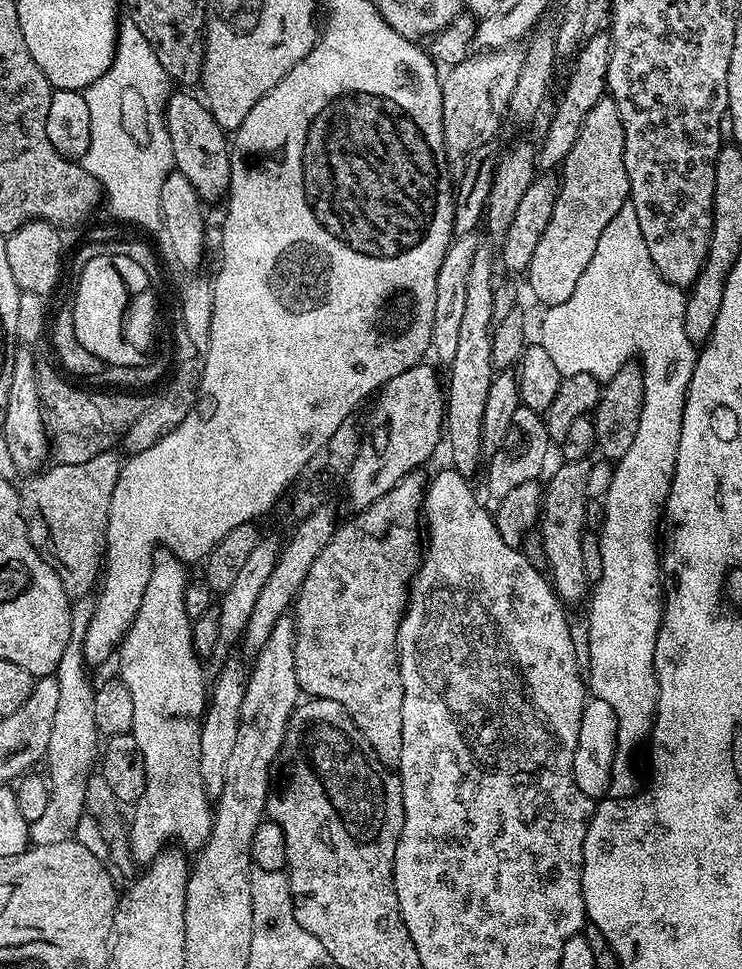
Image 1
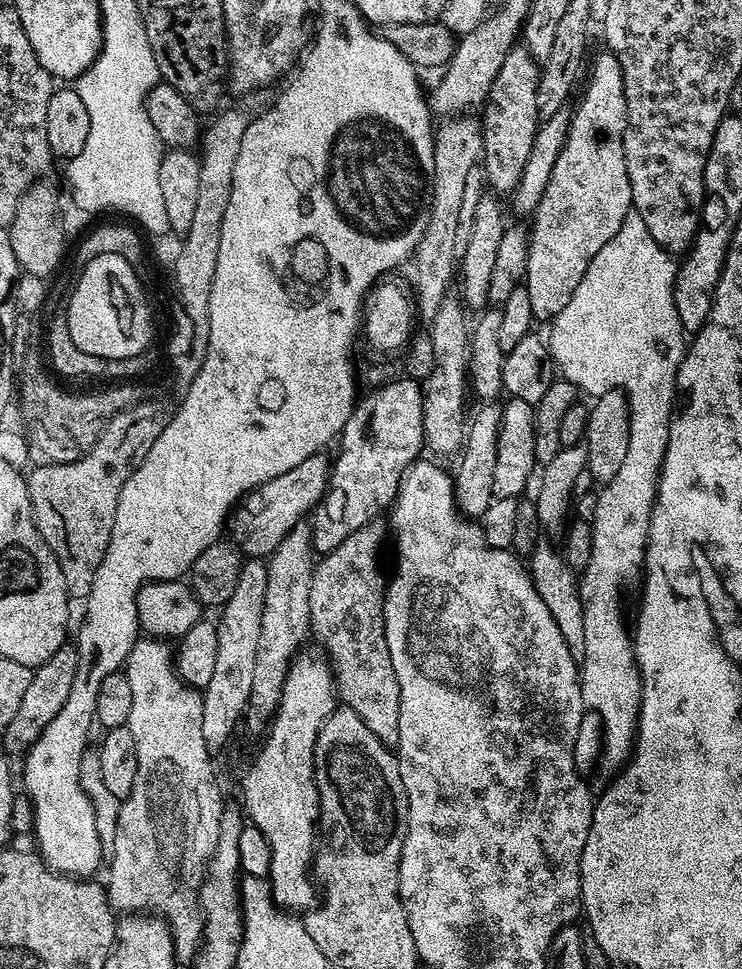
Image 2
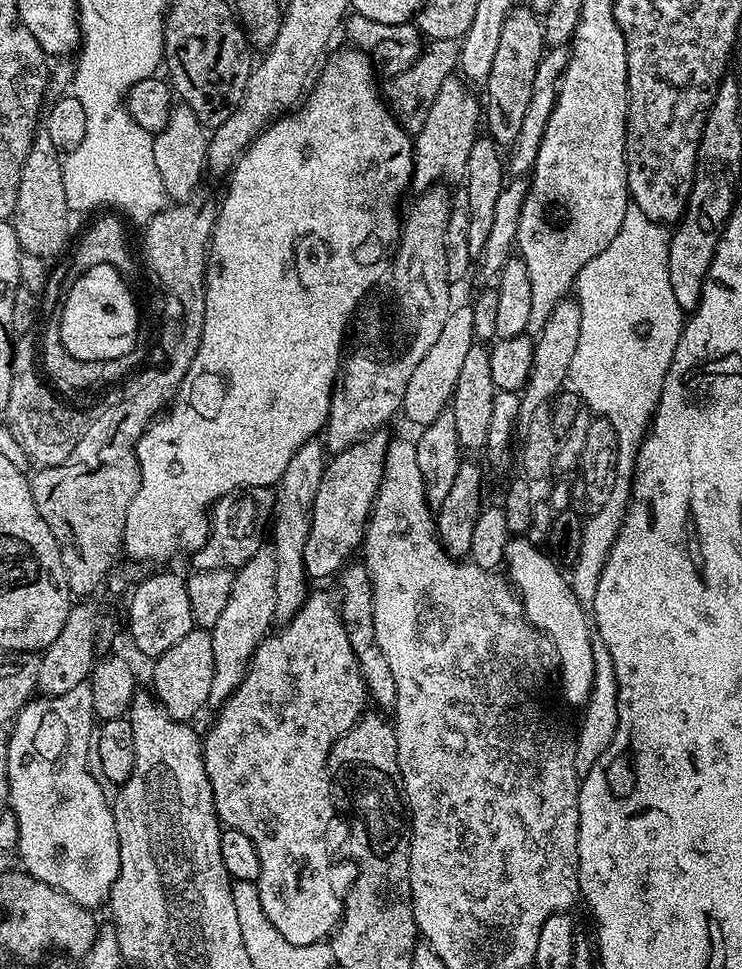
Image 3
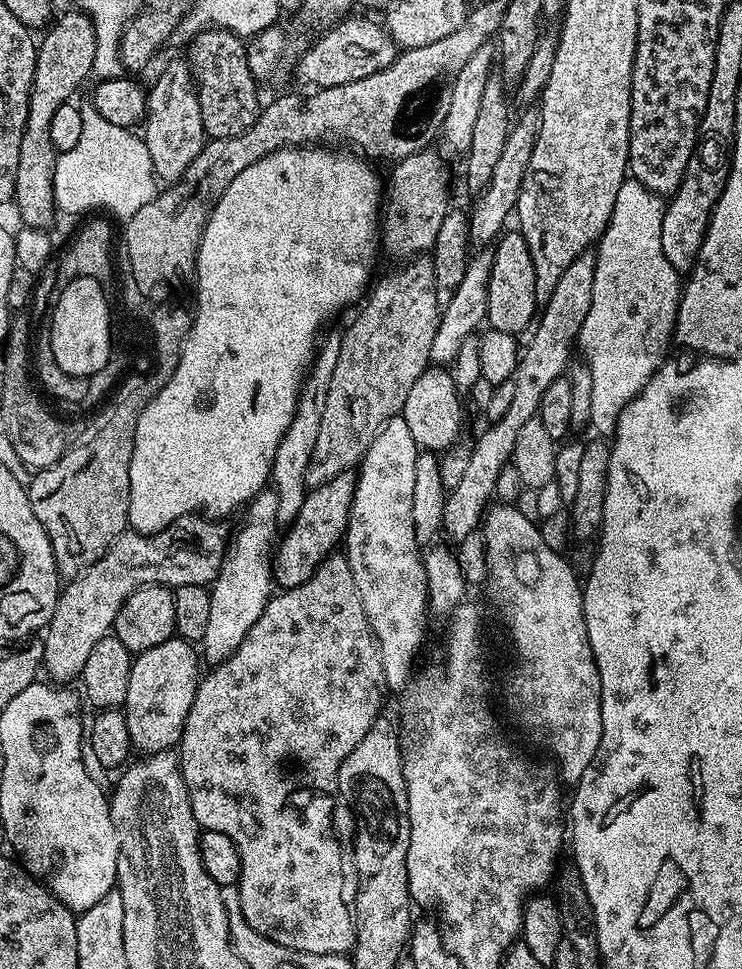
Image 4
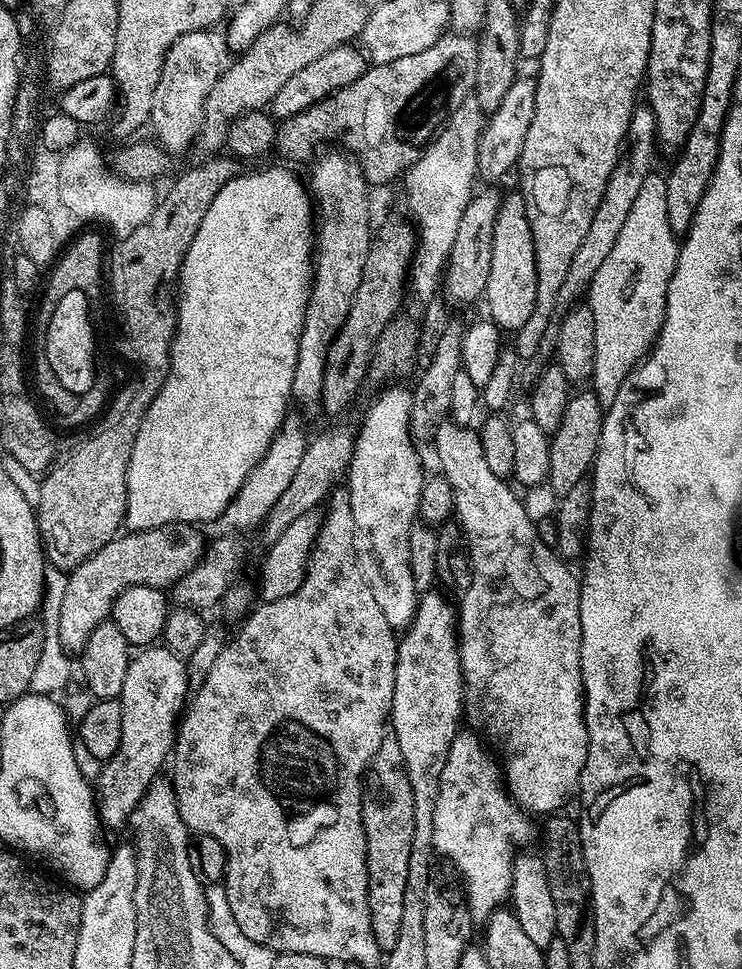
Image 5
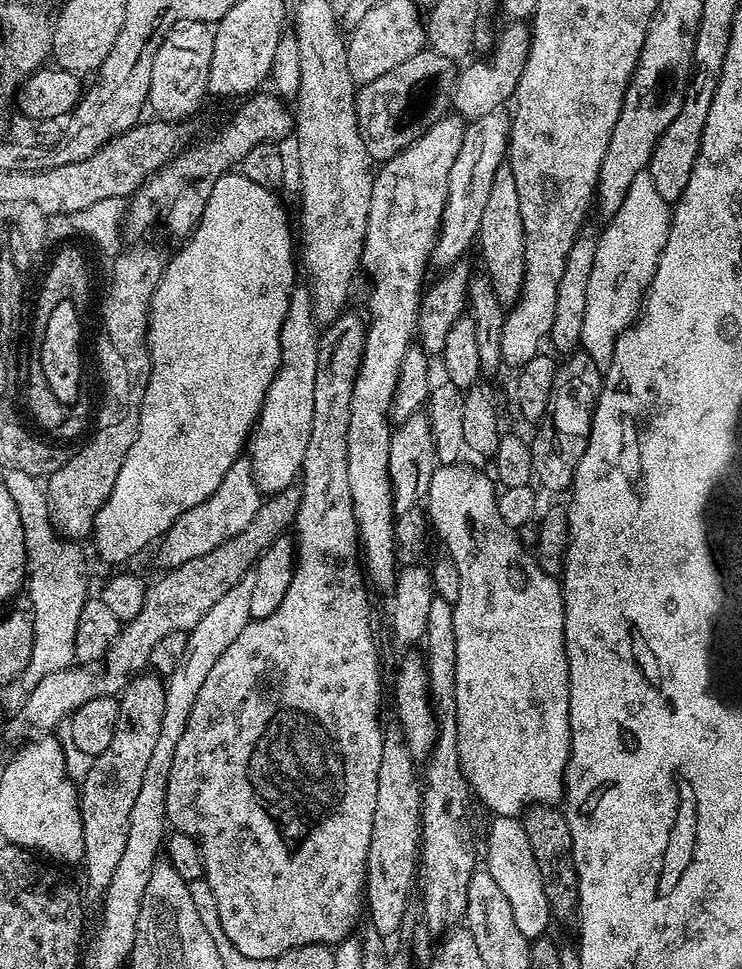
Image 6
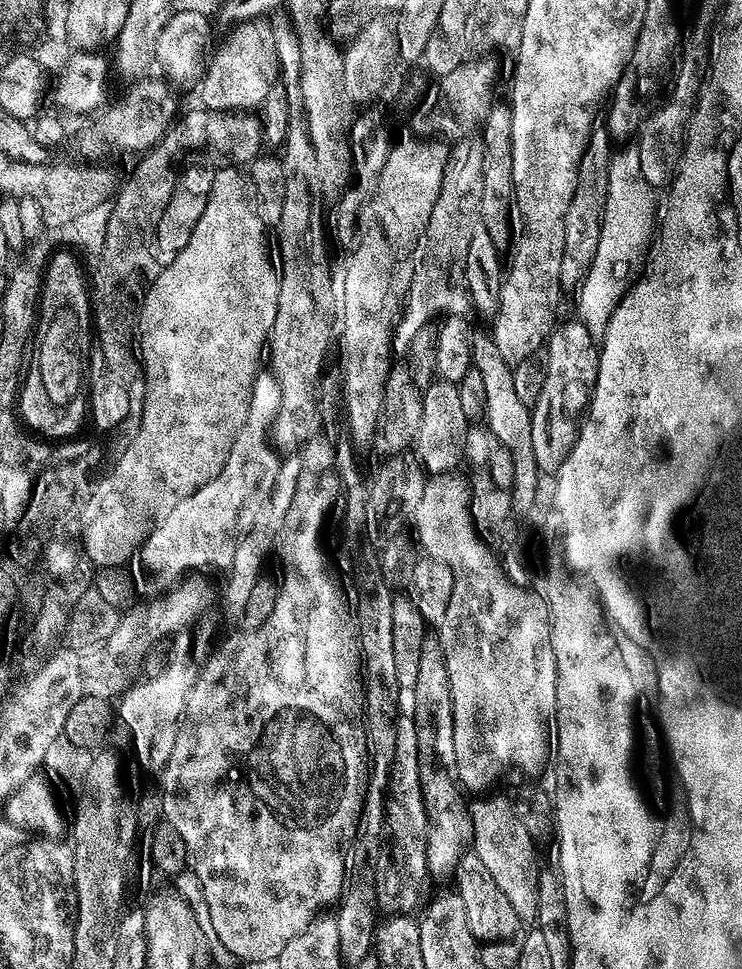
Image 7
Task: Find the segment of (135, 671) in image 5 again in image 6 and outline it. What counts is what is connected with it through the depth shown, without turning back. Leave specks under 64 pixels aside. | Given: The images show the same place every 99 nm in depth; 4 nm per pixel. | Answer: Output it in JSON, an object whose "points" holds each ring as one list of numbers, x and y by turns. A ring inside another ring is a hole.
{"points":[[137,674,128,681,127,688,119,697,122,722,114,730,114,742,110,742,110,746,101,756,93,759,90,774,86,774,86,778,79,785,79,805,85,840,82,868,85,878,88,879,89,890,96,894,103,893,104,889,110,886,110,878,114,878,114,870,118,870,118,862,126,850,126,837,130,835,130,810,134,810,134,801,138,799,146,765,150,762,150,754,154,754,154,746,162,730,162,716,166,710,165,687,165,681,156,674]]}

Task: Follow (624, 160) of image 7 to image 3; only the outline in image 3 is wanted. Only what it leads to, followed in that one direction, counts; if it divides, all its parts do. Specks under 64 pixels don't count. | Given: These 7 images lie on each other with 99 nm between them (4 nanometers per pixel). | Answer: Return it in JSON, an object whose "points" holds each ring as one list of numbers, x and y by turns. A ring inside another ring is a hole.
{"points":[[630,206,626,210,626,218,622,218,622,230,618,230,614,242,610,242,610,246,606,246,606,250,602,250,598,258,590,258,590,262,582,266,574,285,574,299,582,310,582,330,578,330,578,350,574,350,574,362,570,362,568,380,580,396,583,407,612,423,618,434,620,451,614,491,601,508,595,509,583,521,581,549,578,550,575,563,570,568,572,589,578,602,585,606,592,605,595,600,602,566,618,538,620,528,624,524,624,515,628,513,632,478,636,471,636,455,640,453,640,444,648,435,652,418,656,414,656,407,662,398,662,386,666,382,674,350,678,350,680,334,686,323,686,314,678,306,674,290,670,286,669,239,665,225,646,218,642,210]]}

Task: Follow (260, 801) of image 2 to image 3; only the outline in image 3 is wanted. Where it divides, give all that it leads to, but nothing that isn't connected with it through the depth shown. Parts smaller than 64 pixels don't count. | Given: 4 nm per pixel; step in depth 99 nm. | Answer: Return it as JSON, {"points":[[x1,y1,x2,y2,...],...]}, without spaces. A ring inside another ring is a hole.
{"points":[[244,744,240,752,232,752,232,764,220,764,220,772,206,772,206,778,210,778,221,825,242,830,254,842,254,850,258,850,260,873,254,883,270,926,294,946,327,941,344,915,344,900,356,881,356,861,336,860,345,855,348,846,348,822,338,811,328,760,320,760,320,764,304,760,300,744]]}

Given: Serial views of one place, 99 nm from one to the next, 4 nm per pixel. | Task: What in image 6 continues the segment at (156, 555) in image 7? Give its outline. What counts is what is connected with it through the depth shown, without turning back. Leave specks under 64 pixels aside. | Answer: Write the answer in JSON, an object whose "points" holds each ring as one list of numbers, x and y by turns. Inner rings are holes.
{"points":[[251,459,236,460,234,466,230,466,230,470,226,470,226,478,222,478,222,486,218,486,218,490,214,490,214,494,210,494,210,498,206,502,181,514,172,523,170,530,164,533,158,544,161,562,164,563,164,566,175,566,190,558,202,558,202,554,210,554,210,550,214,550,219,544,224,544,230,538,242,534,242,530,246,530,246,526,250,526,250,522,254,522,254,514,258,514,261,503,262,493,259,486,256,485,256,479,252,473]]}

